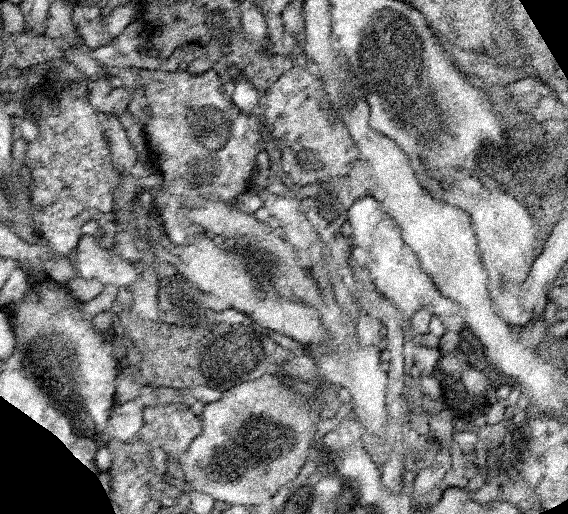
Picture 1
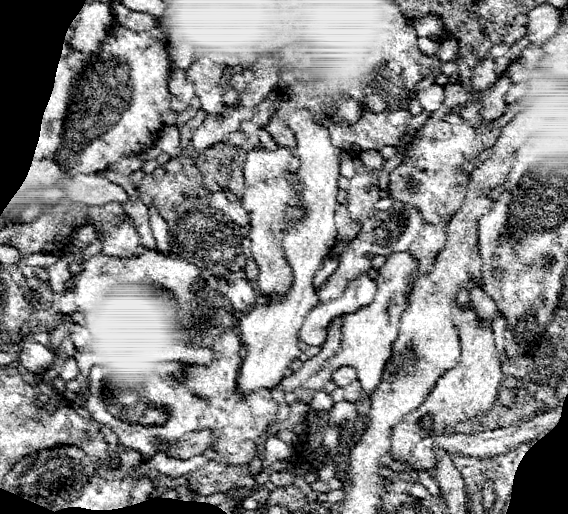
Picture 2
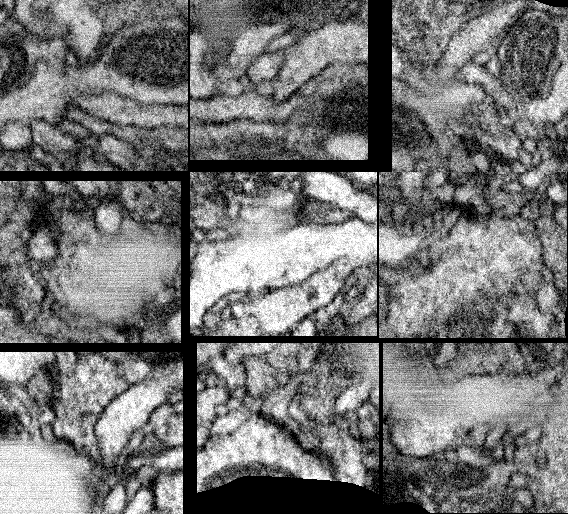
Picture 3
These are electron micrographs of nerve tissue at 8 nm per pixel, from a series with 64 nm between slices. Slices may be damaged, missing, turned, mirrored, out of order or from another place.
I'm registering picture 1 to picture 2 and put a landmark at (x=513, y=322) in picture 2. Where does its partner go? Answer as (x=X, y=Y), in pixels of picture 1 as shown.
(x=475, y=153)

